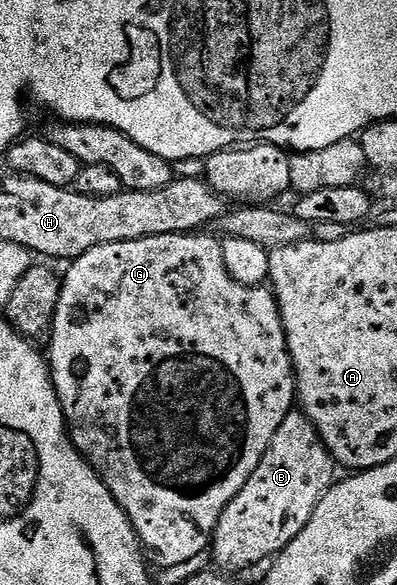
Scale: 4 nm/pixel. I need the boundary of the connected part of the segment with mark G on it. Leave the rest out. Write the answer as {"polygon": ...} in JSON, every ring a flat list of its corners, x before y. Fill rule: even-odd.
{"polygon":[[166,234,154,238,138,238,134,242,110,242,106,246,94,246,94,250,86,250,86,254,82,254,77,260,71,261,67,265,68,273,63,273,58,310,54,314,52,342,46,348,46,359,50,365,52,385,58,394,58,402,64,411,64,422,68,425,68,435,72,437,72,445,80,451,80,455,87,460,89,466,99,474,106,490,110,490,110,494,118,502,118,506,122,506,126,518,130,518,130,522,134,526,136,536,145,553,157,569,182,566,182,562,190,562,190,558,198,558,198,554,209,551,212,535,218,526,218,518,222,514,222,510,226,510,226,506,230,506,234,494,238,494,238,490,242,490,242,486,246,486,250,474,254,474,258,462,262,462,262,454,266,454,266,450,270,446,270,438,274,438,278,426,282,426,282,418,286,418,286,414,293,411,294,405,297,403,296,375,292,369,292,359,288,353,288,343,278,310,276,293,268,286,255,288,254,286,242,286,242,282,234,282,234,278,230,278,230,274,226,270,226,261,222,258,221,241,215,235,212,235,213,237,204,235,208,234]]}

